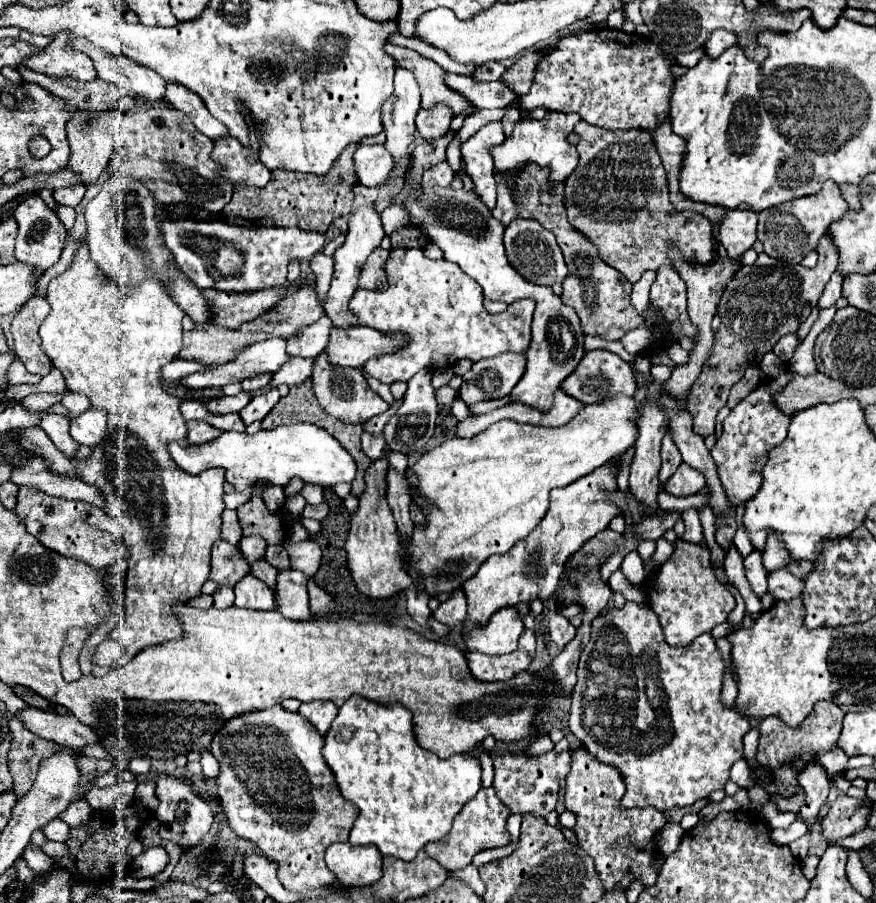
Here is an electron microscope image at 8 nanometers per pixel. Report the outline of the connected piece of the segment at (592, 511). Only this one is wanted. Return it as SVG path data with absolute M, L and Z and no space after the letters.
M601 466L565 488L551 490L549 510L535 530L509 554L491 556L479 568L479 572L463 584L469 604L465 628L471 628L473 624L485 624L489 616L501 608L515 606L519 602L551 598L559 586L565 560L577 552L585 540L605 530L609 520L617 514L617 508L613 508L613 504L609 504L603 496L603 490L613 488L617 488L617 480L609 474L609 466Z

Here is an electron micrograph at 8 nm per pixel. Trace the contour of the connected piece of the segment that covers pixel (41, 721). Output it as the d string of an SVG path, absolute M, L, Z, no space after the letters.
M27 706L23 710L17 710L17 714L13 716L19 718L25 724L25 728L35 732L37 736L63 746L71 746L75 750L83 748L85 744L97 742L97 734L91 728L85 728L85 724L81 724L73 714L61 716Z

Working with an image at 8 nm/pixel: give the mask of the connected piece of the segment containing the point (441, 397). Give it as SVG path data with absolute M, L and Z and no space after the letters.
M446 385L435 390L435 397L439 404L451 406L453 400L459 397L459 391Z

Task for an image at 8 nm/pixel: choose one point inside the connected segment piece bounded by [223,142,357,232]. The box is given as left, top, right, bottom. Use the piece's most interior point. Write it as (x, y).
(311, 202)

